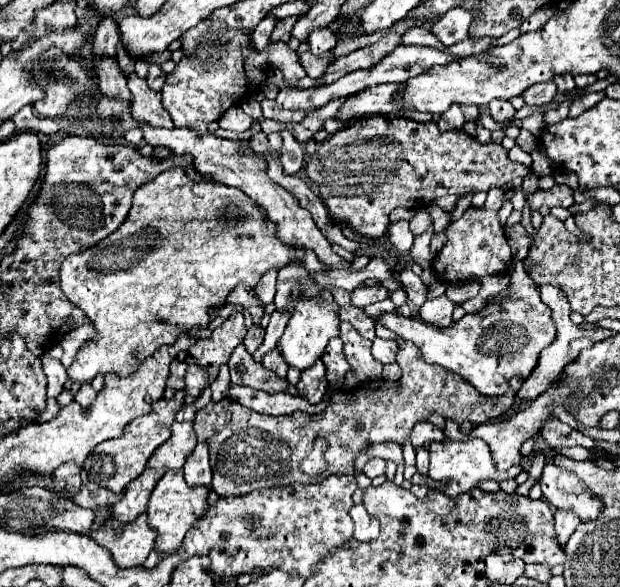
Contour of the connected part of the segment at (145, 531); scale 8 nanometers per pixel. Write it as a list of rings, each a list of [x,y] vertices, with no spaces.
[[[140,514],[140,518],[124,526],[122,536],[114,534],[114,526],[110,526],[110,522],[98,530],[92,530],[90,536],[100,546],[110,550],[116,566],[120,568],[142,566],[148,554],[154,550],[154,542],[156,542],[156,530],[148,526],[146,514]]]

